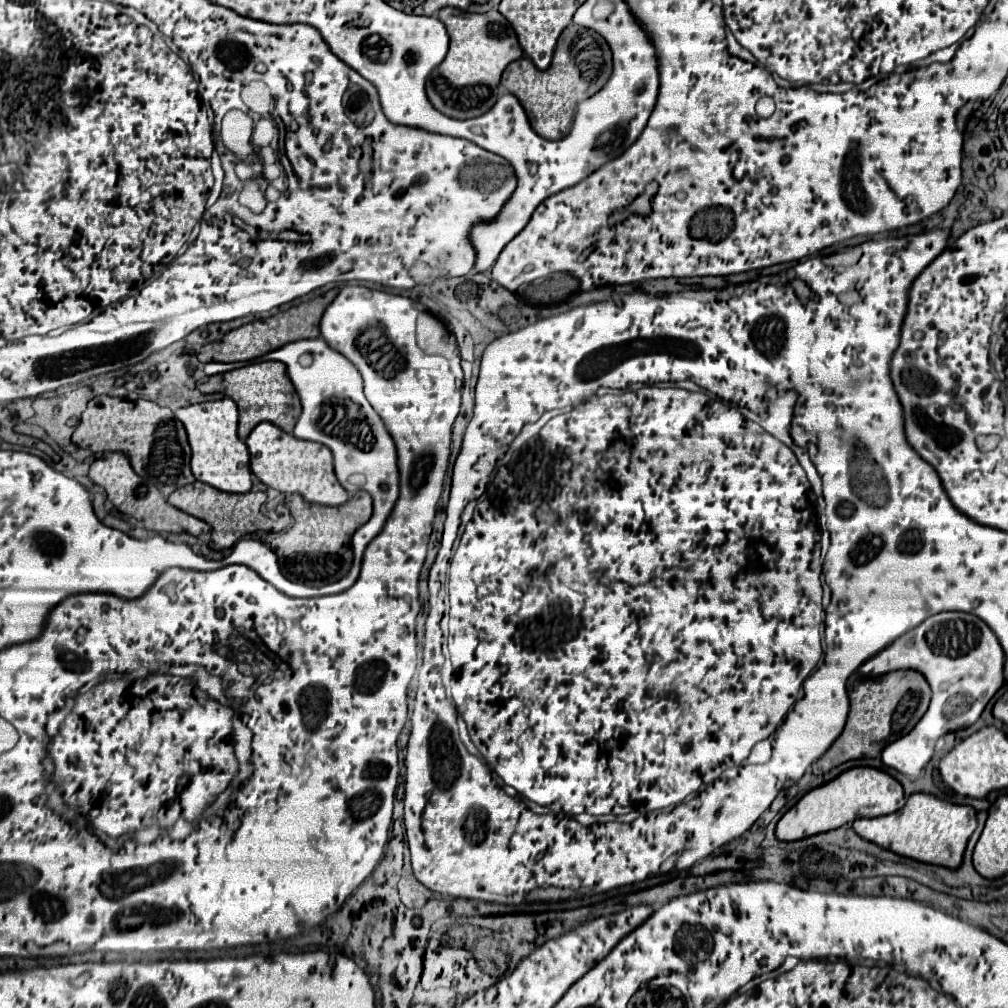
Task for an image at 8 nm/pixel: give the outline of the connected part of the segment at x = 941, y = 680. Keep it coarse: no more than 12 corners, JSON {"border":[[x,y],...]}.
{"border":[[940,612],[858,672],[922,672],[926,716],[882,762],[918,776],[936,740],[972,726],[1004,684],[978,616]]}

